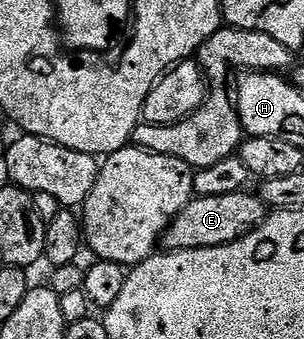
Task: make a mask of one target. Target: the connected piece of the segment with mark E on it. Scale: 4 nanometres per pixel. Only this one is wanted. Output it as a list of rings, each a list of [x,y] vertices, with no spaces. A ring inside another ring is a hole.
[[[250,190],[236,194],[220,194],[218,198],[195,196],[175,220],[170,221],[160,241],[163,249],[172,252],[196,250],[197,248],[215,248],[231,244],[232,241],[246,236],[257,228],[268,215],[268,209],[257,195]]]

